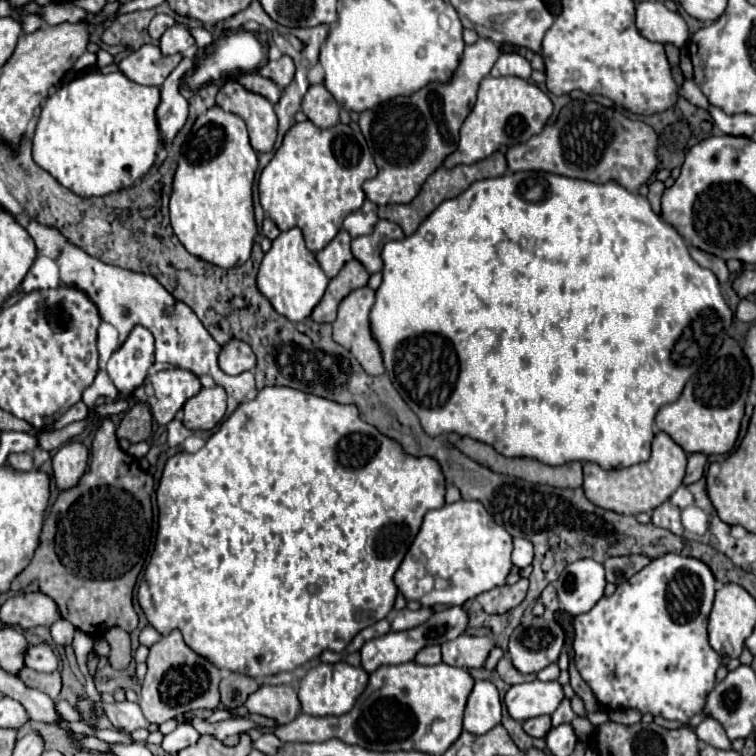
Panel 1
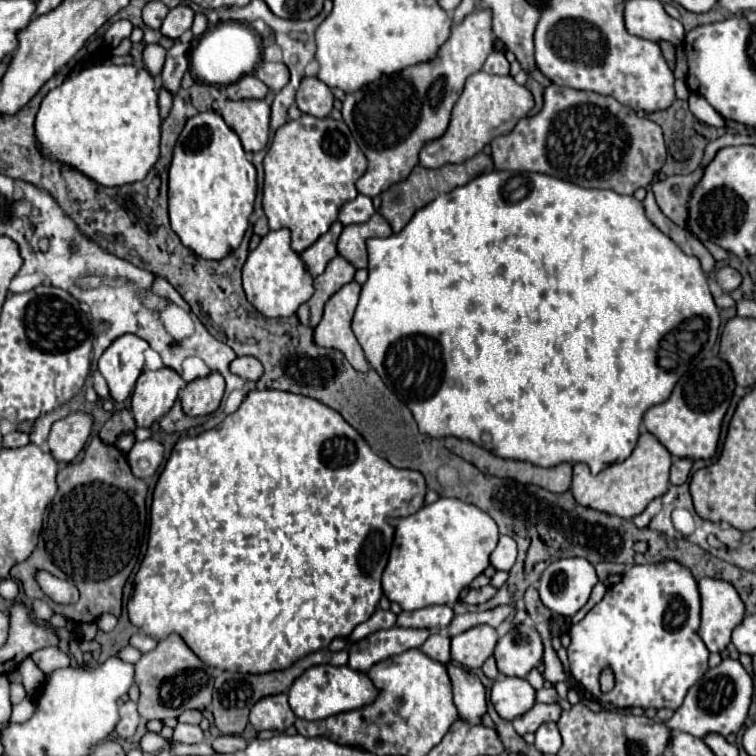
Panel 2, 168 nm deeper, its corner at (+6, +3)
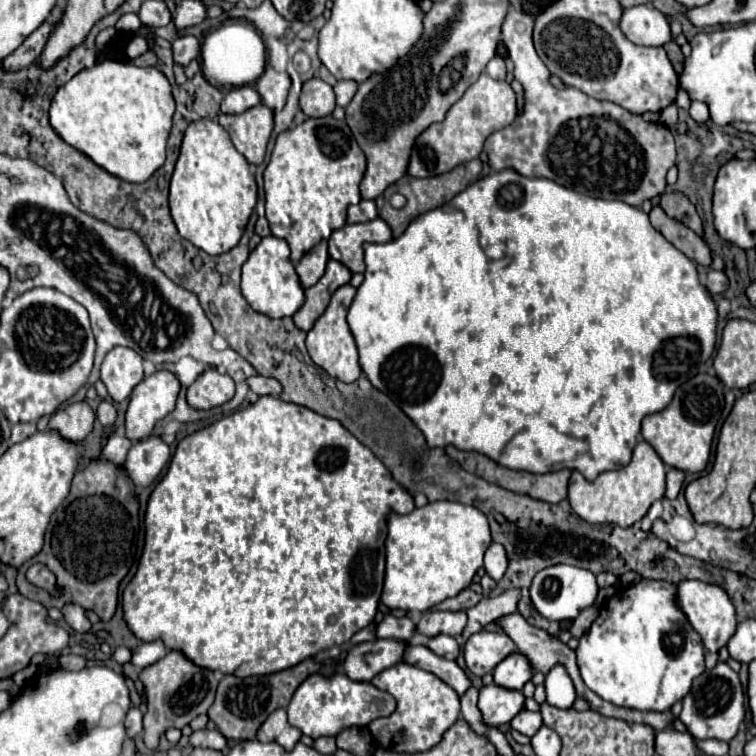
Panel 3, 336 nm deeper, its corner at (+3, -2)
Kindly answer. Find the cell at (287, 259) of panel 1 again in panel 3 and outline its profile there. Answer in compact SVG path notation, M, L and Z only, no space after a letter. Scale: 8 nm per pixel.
M275 236L261 238L257 248L251 250L249 258L243 264L241 292L255 312L261 312L269 318L293 316L301 308L301 304L305 302L305 294L299 284L299 276L289 260L289 246L285 240Z

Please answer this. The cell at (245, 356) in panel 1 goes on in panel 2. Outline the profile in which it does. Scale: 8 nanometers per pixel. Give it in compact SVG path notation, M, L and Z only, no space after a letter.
M242 355L242 357L236 357L230 365L230 371L234 375L240 375L248 381L258 381L258 377L262 375L262 363L256 359L256 357L248 357L248 355Z

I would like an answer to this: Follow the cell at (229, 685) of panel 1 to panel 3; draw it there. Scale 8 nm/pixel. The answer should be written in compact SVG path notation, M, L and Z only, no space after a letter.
M315 658L303 660L301 664L269 674L269 676L249 676L249 678L237 678L233 674L223 676L223 680L219 682L217 688L217 698L213 702L213 706L209 708L207 716L209 720L213 720L219 728L219 732L235 742L241 740L255 740L255 734L259 730L259 726L267 720L267 716L271 712L275 712L277 708L285 708L293 696L293 692L297 690L297 686L311 674L315 674L317 670L321 670L321 664Z

